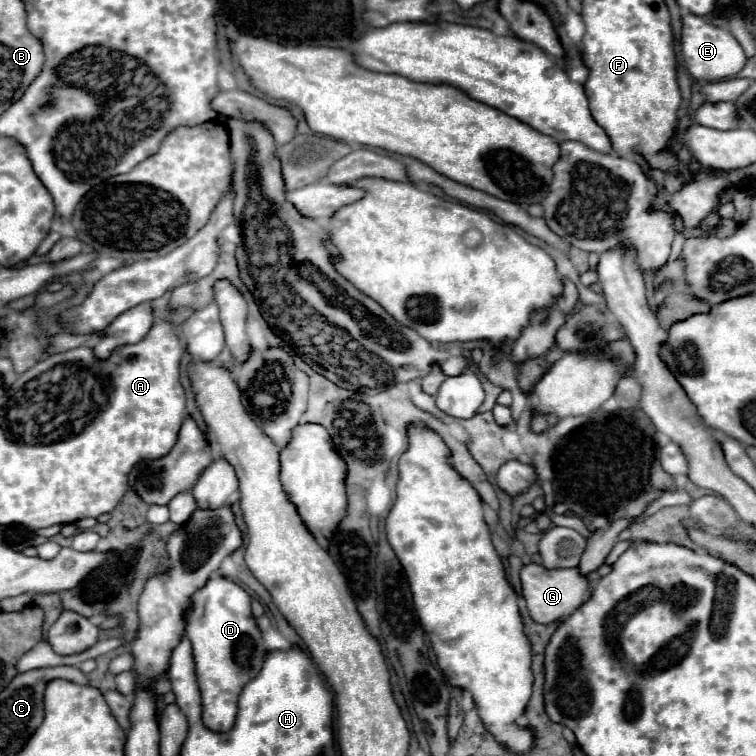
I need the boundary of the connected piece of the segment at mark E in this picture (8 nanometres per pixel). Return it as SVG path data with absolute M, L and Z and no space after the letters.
M698 15L684 17L682 53L684 53L684 61L686 61L688 71L692 73L692 77L696 81L718 81L718 79L734 77L748 61L742 45L732 37L730 31L726 31L724 27L718 27Z

